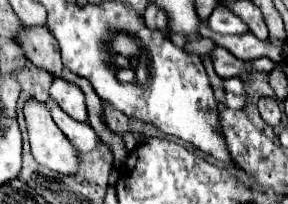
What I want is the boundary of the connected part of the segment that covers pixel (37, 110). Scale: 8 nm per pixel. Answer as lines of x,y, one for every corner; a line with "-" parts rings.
34,99
26,101
24,107
26,125
28,125
28,139
32,145
34,159
62,175
76,175
78,173
78,151
74,145
56,129
56,123
52,121
50,109
44,103
38,103

